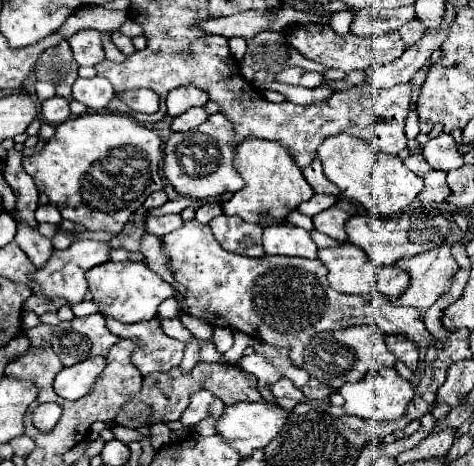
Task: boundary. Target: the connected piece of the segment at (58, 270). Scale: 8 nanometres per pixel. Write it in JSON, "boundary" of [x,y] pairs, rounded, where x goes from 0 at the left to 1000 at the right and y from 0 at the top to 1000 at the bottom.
{"boundary":[[[158,515],[141,536],[112,536],[108,554],[91,575],[78,575],[65,588],[70,605],[70,631],[95,644],[112,639],[137,639],[141,652],[162,652],[175,648],[175,635],[184,627],[184,597],[179,584],[205,567],[217,567],[230,558],[230,536],[234,528],[226,519],[200,519],[200,515]]]}

